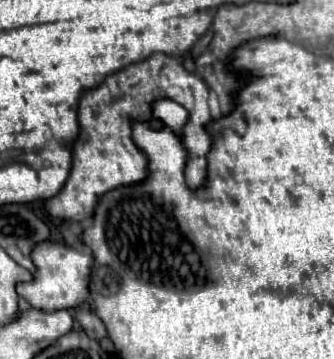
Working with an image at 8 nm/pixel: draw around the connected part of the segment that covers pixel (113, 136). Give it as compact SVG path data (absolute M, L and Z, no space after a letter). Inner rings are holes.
M153 54L145 62L129 64L121 68L119 72L105 78L103 84L97 88L91 88L83 94L79 104L79 136L71 146L73 154L73 168L53 198L45 200L45 210L55 218L63 220L85 220L91 218L97 200L107 190L113 190L123 184L141 182L147 174L147 158L131 140L131 120L149 120L151 114L151 102L157 98L171 98L179 102L183 108L189 110L189 122L183 130L183 144L189 152L189 162L185 168L185 178L189 188L199 188L205 180L205 154L211 146L211 136L207 134L205 126L211 120L207 98L209 90L201 76L191 74L183 68L183 64L175 56L167 54ZM129 112L129 114L119 114Z

